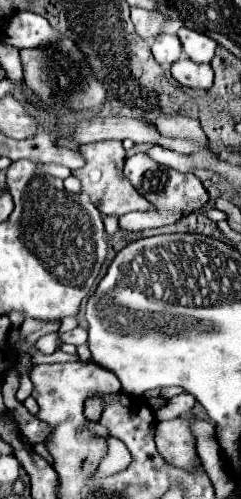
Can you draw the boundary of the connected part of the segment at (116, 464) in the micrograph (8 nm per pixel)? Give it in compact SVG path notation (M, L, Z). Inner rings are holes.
M112 436L106 438L106 446L108 446L108 450L106 450L104 458L100 460L96 472L116 474L116 472L124 470L130 464L130 452L126 450L126 446L118 438L112 438Z

